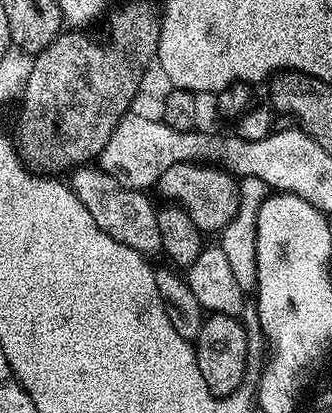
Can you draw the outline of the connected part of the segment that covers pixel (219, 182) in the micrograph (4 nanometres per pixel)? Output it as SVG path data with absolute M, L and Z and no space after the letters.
M184 161L175 163L160 176L157 184L166 200L180 203L189 212L192 222L203 233L219 233L237 213L240 197L236 178L228 170L211 163Z

